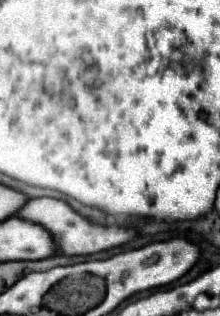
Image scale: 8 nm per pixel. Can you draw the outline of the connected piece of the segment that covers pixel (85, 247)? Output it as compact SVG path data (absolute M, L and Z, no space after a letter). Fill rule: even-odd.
M34 198L30 202L26 202L18 212L16 218L24 218L28 222L36 222L40 226L44 226L56 246L56 254L64 254L64 256L88 256L88 254L96 254L102 250L110 250L116 246L126 244L134 232L132 230L124 230L118 226L96 226L90 224L86 218L82 218L80 214L76 214L66 202L62 200L54 200L54 198Z

